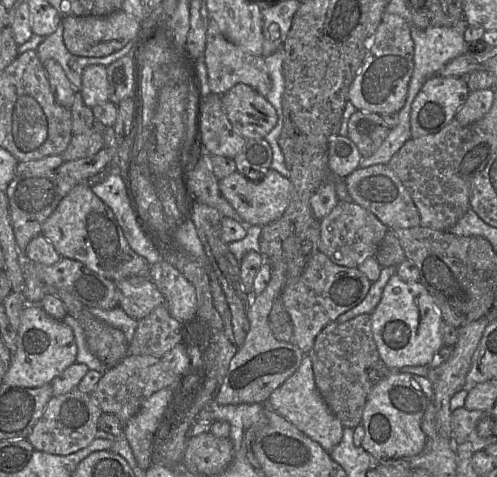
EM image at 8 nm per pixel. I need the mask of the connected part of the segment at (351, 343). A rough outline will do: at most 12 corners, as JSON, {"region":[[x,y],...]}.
{"region":[[371,314],[331,322],[307,356],[344,427],[362,424],[380,360]]}

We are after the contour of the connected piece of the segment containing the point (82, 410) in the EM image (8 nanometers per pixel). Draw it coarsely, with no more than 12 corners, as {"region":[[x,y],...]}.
{"region":[[78,388],[53,396],[27,440],[69,455],[97,435],[103,414]]}

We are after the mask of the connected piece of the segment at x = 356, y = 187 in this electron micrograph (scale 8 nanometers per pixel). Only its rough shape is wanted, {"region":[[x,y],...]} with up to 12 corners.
{"region":[[388,164],[344,178],[350,198],[389,229],[421,225]]}

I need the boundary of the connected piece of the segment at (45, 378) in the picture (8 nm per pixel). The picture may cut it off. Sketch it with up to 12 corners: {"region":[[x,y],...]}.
{"region":[[28,304],[2,385],[37,388],[76,362],[72,329]]}

